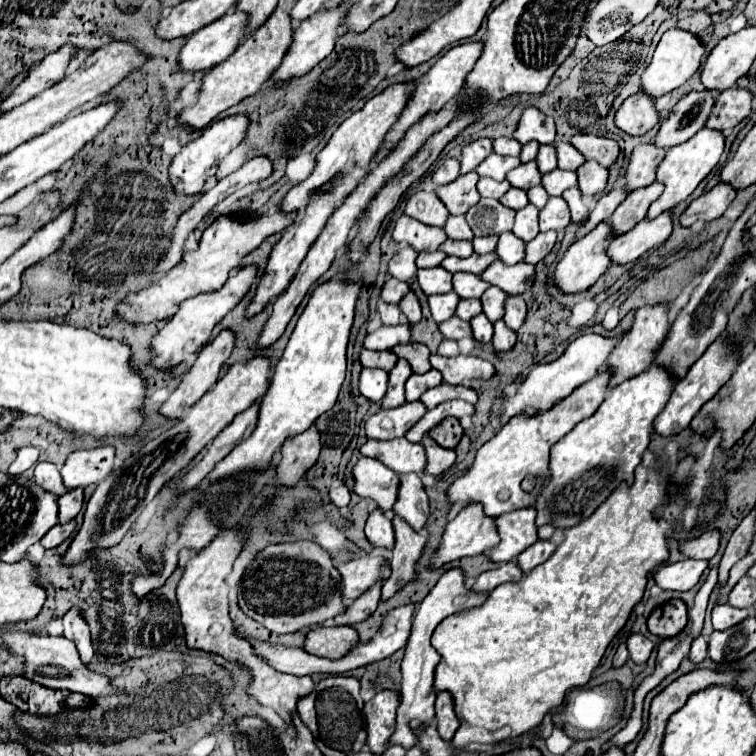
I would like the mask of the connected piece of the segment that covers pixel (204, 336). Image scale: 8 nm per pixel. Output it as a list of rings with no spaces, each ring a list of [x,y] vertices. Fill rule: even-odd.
[[[250,264],[250,266],[244,266],[240,268],[236,274],[232,274],[226,284],[216,290],[216,292],[204,292],[196,298],[190,298],[186,300],[184,304],[180,304],[178,312],[170,318],[170,322],[156,334],[156,338],[152,340],[152,350],[154,350],[154,366],[158,368],[172,368],[172,366],[178,366],[186,354],[190,352],[198,352],[210,338],[214,326],[230,312],[238,306],[238,302],[248,294],[252,282],[256,280],[258,276],[258,266]]]

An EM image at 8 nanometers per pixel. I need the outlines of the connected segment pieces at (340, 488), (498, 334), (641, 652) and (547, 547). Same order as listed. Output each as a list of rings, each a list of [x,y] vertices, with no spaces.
[[[340,482],[338,486],[334,486],[334,488],[330,488],[330,500],[338,506],[338,508],[344,508],[344,506],[348,506],[350,504],[350,488],[344,484],[344,482]]]
[[[504,320],[494,322],[494,338],[492,338],[492,344],[494,344],[494,350],[496,352],[508,352],[516,344],[516,332],[512,332],[504,324]]]
[[[632,634],[632,636],[628,638],[626,646],[628,646],[630,658],[632,658],[636,664],[644,664],[644,662],[650,658],[652,650],[654,650],[654,642],[652,642],[650,638],[642,636],[642,634]]]
[[[538,540],[536,544],[532,544],[532,548],[526,548],[524,552],[520,552],[518,564],[524,572],[530,572],[538,564],[546,562],[554,554],[554,550],[556,550],[556,544],[552,540]]]

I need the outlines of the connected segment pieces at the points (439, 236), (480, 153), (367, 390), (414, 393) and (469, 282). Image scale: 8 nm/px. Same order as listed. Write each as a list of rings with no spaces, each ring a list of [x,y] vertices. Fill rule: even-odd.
[[[404,214],[396,222],[392,238],[396,242],[410,244],[412,248],[416,248],[416,252],[422,252],[422,250],[432,252],[432,250],[438,250],[438,246],[446,242],[448,236],[444,236],[444,228],[432,228],[432,226],[420,224],[418,220],[412,220],[410,216]]]
[[[480,138],[462,150],[462,174],[468,174],[478,168],[478,164],[492,152],[492,140],[490,138]]]
[[[364,368],[360,374],[360,392],[370,400],[378,402],[388,390],[388,372],[382,368]]]
[[[434,368],[424,372],[424,374],[412,374],[406,382],[406,400],[412,402],[412,400],[418,400],[426,390],[438,386],[442,382],[442,376],[440,372],[436,372]]]
[[[456,272],[454,274],[454,292],[460,298],[480,298],[490,286],[480,280],[478,274],[468,274],[468,272]]]

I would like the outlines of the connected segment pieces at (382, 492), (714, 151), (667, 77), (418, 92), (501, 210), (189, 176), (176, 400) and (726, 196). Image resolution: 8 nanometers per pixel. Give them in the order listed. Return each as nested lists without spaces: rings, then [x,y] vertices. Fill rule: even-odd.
[[[360,458],[352,474],[356,480],[356,494],[360,494],[362,498],[372,498],[384,512],[392,510],[398,500],[400,478],[390,468],[384,468],[384,464],[380,464],[378,460]]]
[[[704,126],[700,132],[696,132],[690,140],[686,140],[684,144],[678,144],[676,148],[670,148],[666,152],[666,158],[662,160],[662,164],[658,166],[656,172],[656,180],[664,182],[664,192],[660,194],[658,200],[652,202],[650,210],[648,210],[648,218],[656,218],[658,214],[662,214],[668,208],[674,208],[676,204],[680,204],[682,200],[686,200],[696,186],[712,172],[712,168],[718,164],[720,156],[724,152],[724,132],[720,130],[712,130],[708,126]]]
[[[670,28],[662,34],[656,50],[654,50],[654,58],[650,62],[650,66],[646,68],[646,72],[642,74],[642,90],[654,98],[660,98],[662,94],[682,86],[698,68],[700,68],[700,60],[704,56],[704,44],[700,42],[698,36],[694,36],[688,30],[680,30],[680,28]]]
[[[478,40],[478,42],[464,42],[464,44],[458,44],[454,48],[450,48],[424,76],[422,80],[418,82],[412,98],[408,100],[408,106],[404,108],[404,112],[400,114],[398,122],[392,126],[392,130],[386,134],[386,140],[384,144],[380,146],[380,152],[378,156],[382,156],[384,152],[388,152],[390,148],[396,146],[396,142],[404,136],[404,132],[416,122],[420,120],[426,112],[436,112],[440,108],[444,108],[444,104],[452,102],[458,94],[460,94],[460,88],[464,86],[464,76],[468,76],[468,72],[472,70],[472,64],[476,64],[476,56],[480,56],[480,52],[484,50],[484,44]]]
[[[482,198],[478,204],[470,208],[466,220],[476,236],[490,236],[510,232],[514,224],[516,210],[506,208],[496,198]]]
[[[234,114],[234,116],[212,122],[210,126],[204,128],[204,132],[196,140],[184,144],[170,164],[170,180],[176,192],[182,192],[182,194],[200,192],[204,182],[216,174],[220,162],[244,140],[244,128],[248,128],[248,120],[244,120],[244,116],[240,114]]]
[[[222,330],[208,346],[198,352],[198,360],[184,374],[180,386],[172,392],[172,396],[162,404],[160,412],[168,418],[180,418],[186,406],[198,402],[218,380],[224,362],[230,358],[236,342],[236,332]]]
[[[718,182],[712,190],[702,194],[700,198],[692,200],[692,204],[686,208],[686,212],[680,216],[682,226],[692,226],[696,220],[716,220],[724,214],[724,210],[734,200],[736,190],[728,182]]]

